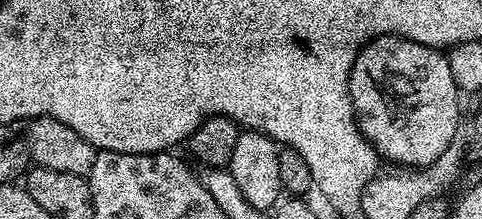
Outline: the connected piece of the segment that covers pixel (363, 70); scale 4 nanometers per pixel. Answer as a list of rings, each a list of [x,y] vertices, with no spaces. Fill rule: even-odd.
[[[396,34],[372,38],[359,49],[357,60],[349,76],[349,92],[359,131],[384,159],[400,162],[403,168],[426,168],[433,164],[457,138],[459,128],[459,98],[461,91],[455,86],[449,72],[447,54],[434,46],[417,44]]]

